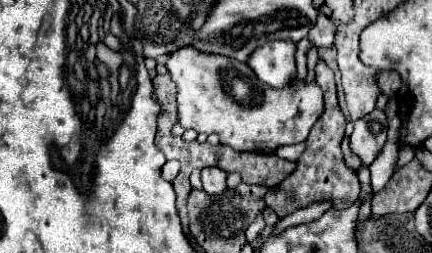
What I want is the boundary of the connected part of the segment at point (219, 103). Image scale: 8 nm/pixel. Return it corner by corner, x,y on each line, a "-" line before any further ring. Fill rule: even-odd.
192,46
172,52
166,60
166,68
178,90
178,122
184,128
192,128
202,134
218,134
222,144
232,146
238,152
274,152
282,144
304,142
314,122
324,112
322,90
316,82
306,84
294,80
292,86
284,86
282,90
266,86
266,92
262,92
262,82
246,64
220,54
204,54
-
224,70
244,80
250,86
250,96
236,100
232,88
220,76

